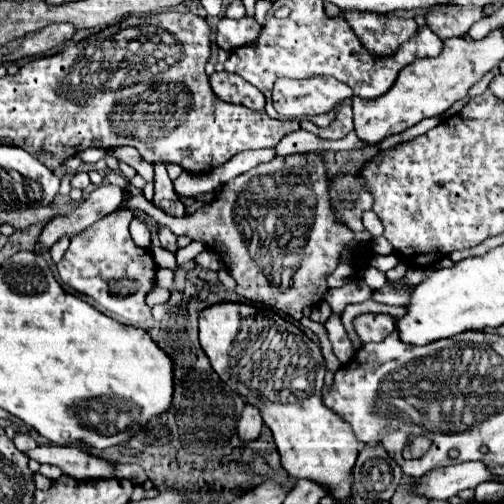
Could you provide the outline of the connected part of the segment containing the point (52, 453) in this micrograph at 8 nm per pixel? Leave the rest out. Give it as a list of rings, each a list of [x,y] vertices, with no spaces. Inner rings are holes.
[[[38,446],[32,450],[28,458],[38,460],[40,464],[54,464],[62,468],[64,474],[76,478],[76,480],[88,480],[88,478],[98,478],[98,480],[108,480],[114,478],[114,464],[96,458],[80,448],[74,446]]]

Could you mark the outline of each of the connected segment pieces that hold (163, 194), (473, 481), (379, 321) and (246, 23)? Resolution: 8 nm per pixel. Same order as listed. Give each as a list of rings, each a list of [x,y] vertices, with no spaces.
[[[156,164],[154,166],[154,182],[156,182],[156,188],[154,188],[154,200],[152,202],[156,206],[160,206],[170,216],[184,216],[186,214],[186,206],[178,198],[178,194],[174,192],[164,164]]]
[[[462,462],[430,470],[418,480],[416,492],[430,500],[448,500],[460,490],[476,488],[482,482],[498,480],[484,462]]]
[[[362,314],[354,320],[354,328],[362,344],[382,342],[394,330],[394,318],[388,314]]]
[[[220,18],[216,42],[220,48],[234,52],[236,48],[242,48],[246,44],[254,44],[258,40],[258,34],[260,34],[260,26],[252,18],[242,18],[242,20]]]

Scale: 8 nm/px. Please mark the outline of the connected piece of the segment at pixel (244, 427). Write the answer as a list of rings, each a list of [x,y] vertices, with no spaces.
[[[248,406],[244,408],[242,412],[242,418],[238,422],[238,438],[248,444],[252,440],[256,440],[260,436],[260,428],[262,428],[262,416],[260,412],[254,410],[254,406]]]

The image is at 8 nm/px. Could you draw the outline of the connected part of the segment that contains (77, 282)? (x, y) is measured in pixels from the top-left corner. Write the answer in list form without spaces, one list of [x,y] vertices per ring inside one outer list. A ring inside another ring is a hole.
[[[116,210],[92,224],[84,234],[72,238],[64,258],[58,262],[58,274],[62,282],[76,292],[90,296],[106,312],[120,318],[120,322],[136,326],[152,318],[146,294],[156,284],[156,262],[146,248],[136,246],[130,238],[128,224],[132,218],[134,214],[130,210]]]

